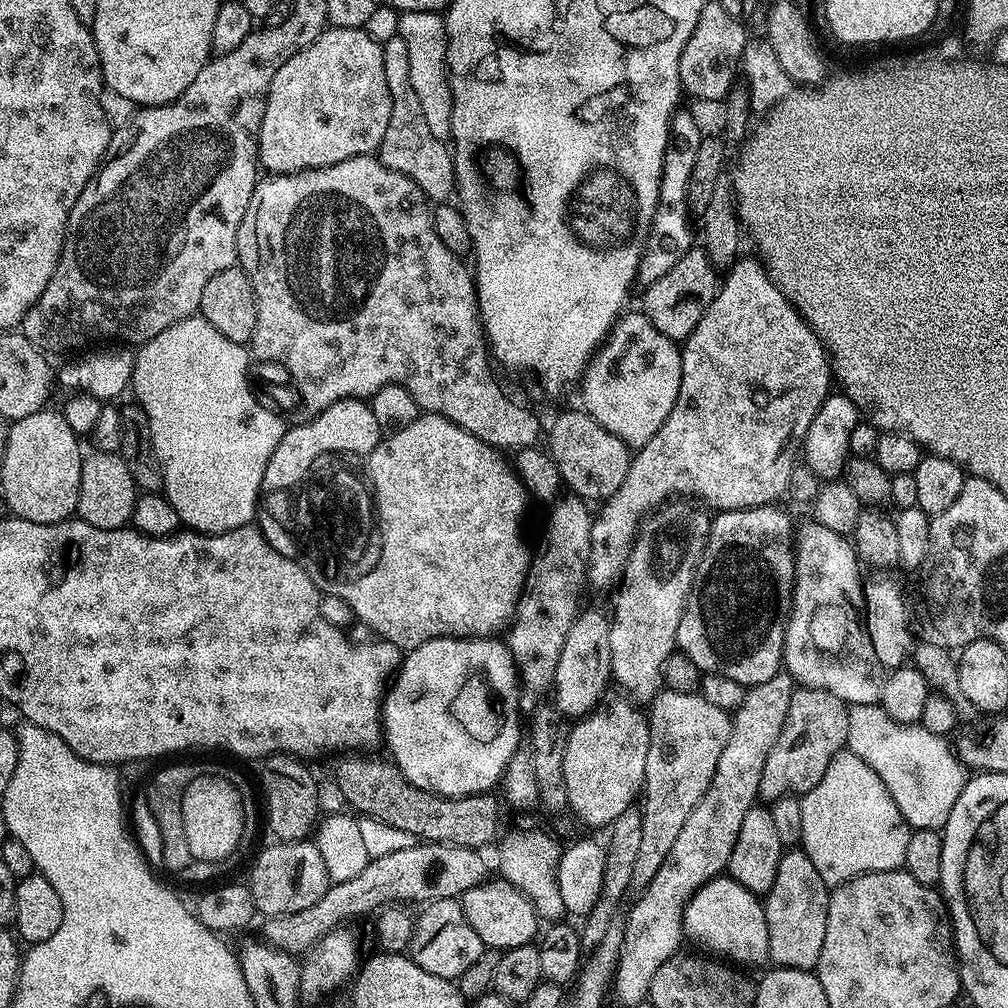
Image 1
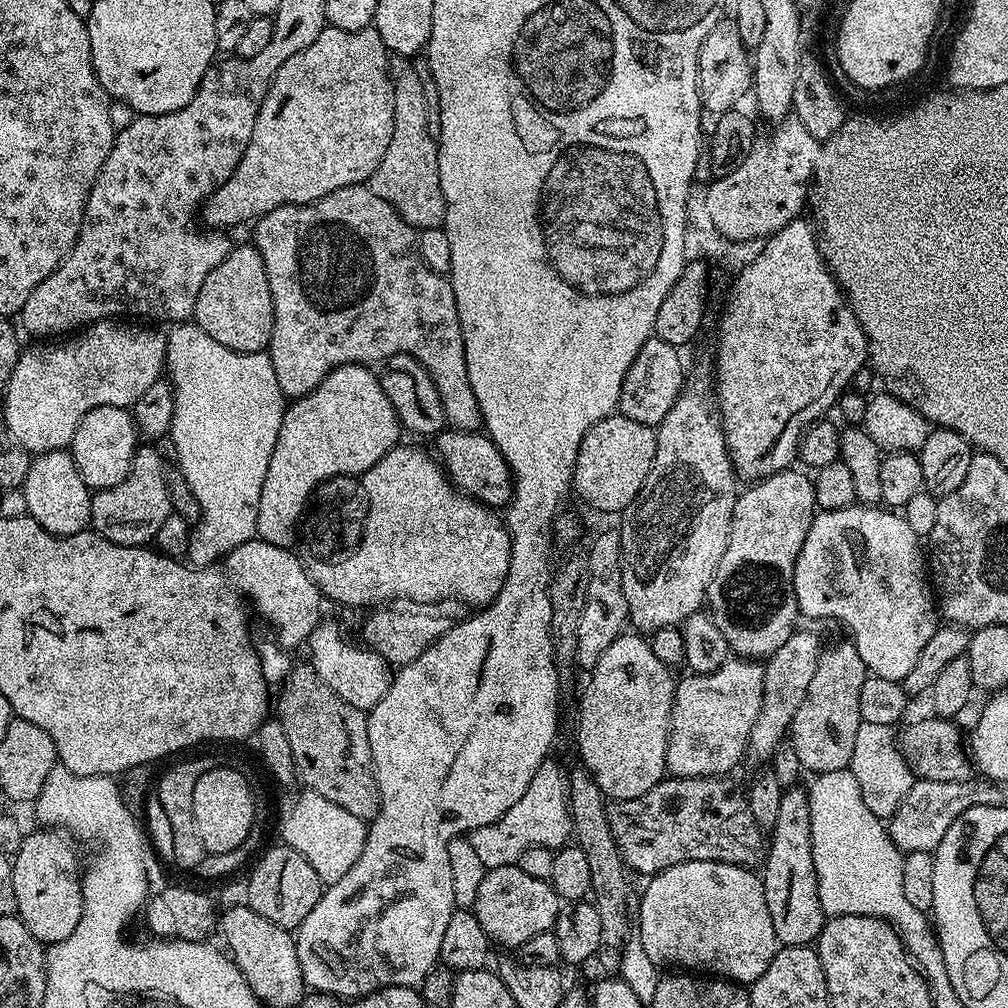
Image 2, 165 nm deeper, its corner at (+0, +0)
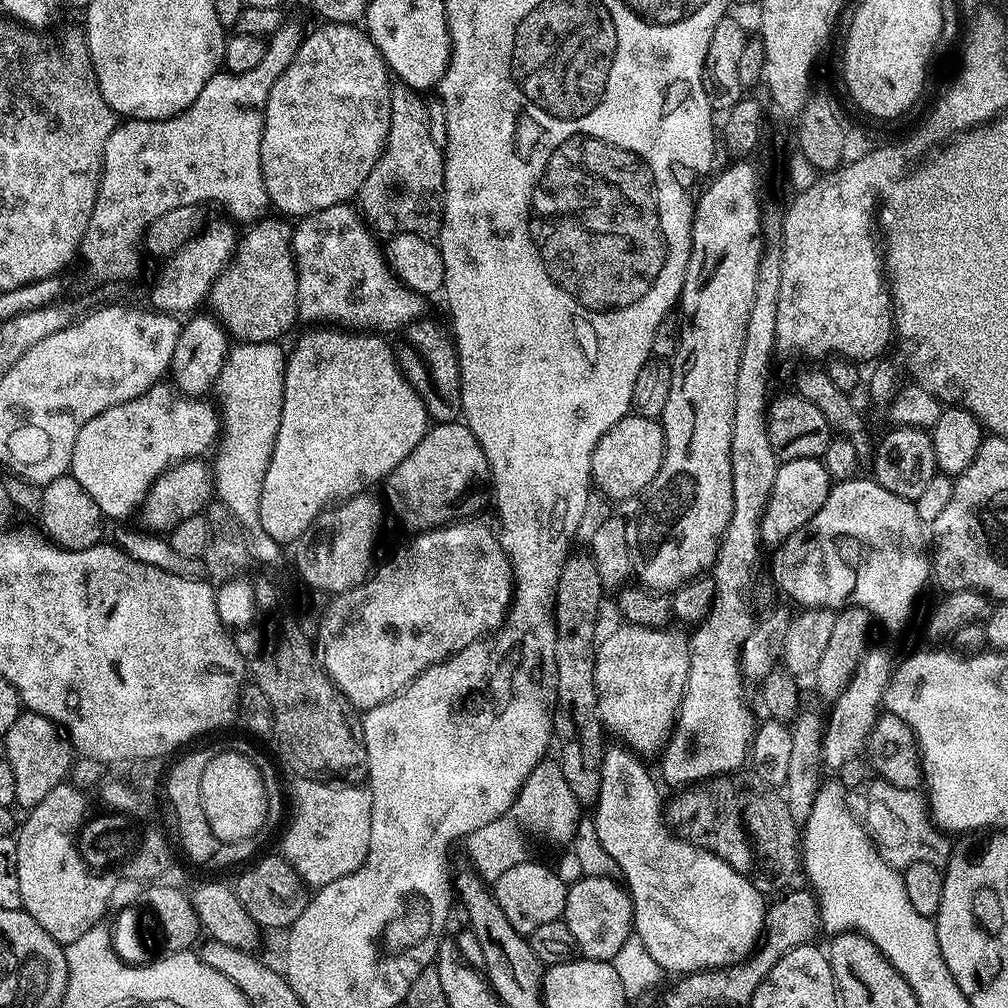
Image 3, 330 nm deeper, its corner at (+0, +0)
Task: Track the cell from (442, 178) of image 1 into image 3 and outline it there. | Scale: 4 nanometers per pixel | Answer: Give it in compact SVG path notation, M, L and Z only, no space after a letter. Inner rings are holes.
M397 83L390 98L390 134L380 153L380 172L392 172L400 184L392 184L396 188L396 216L408 224L420 236L435 237L440 230L440 219L444 217L444 154L439 143L432 141L432 120L428 117L428 108L419 91Z

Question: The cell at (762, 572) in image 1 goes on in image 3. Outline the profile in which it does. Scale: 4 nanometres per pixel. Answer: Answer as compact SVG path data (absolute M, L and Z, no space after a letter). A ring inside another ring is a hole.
M794 458L783 461L777 467L774 490L764 511L764 521L760 524L763 543L778 546L786 538L790 538L790 534L794 534L794 530L806 526L806 522L810 522L810 518L814 518L814 514L818 514L818 510L822 510L822 502L826 502L833 483L823 459Z

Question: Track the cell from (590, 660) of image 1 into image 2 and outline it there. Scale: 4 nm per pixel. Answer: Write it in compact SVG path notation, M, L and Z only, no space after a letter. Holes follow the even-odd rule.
M615 527L600 532L586 548L589 560L590 580L586 589L586 604L579 623L577 636L577 656L575 663L591 670L595 668L598 658L602 658L602 650L614 642L625 631L629 623L626 594L622 594L622 542L619 531Z

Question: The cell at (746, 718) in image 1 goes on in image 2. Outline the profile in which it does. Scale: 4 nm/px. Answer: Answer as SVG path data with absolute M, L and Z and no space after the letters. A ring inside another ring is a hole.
M797 630L778 646L775 654L767 657L764 664L764 681L762 682L762 710L758 710L758 718L750 729L747 755L756 760L771 761L776 747L786 740L792 726L794 714L798 714L798 706L802 706L802 698L810 690L810 681L814 678L814 670L818 670L818 658L822 651L822 643L812 632Z

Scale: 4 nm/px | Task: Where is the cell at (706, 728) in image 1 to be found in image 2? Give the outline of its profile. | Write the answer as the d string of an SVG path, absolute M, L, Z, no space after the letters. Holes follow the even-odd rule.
M729 658L718 670L710 674L685 675L685 680L681 679L676 685L676 693L672 695L672 713L670 714L670 726L668 727L668 745L666 746L666 762L668 763L668 772L673 777L682 776L728 776L731 768L736 768L740 764L740 759L745 759L748 750L748 739L750 738L750 729L754 726L754 721L758 718L758 710L762 710L762 682L764 681L764 664L758 660L747 658Z

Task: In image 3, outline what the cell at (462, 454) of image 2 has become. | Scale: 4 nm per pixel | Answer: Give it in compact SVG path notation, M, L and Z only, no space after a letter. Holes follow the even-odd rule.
M453 422L451 424L433 423L429 427L428 433L394 466L394 470L388 475L388 479L383 481L383 499L386 501L386 508L396 515L396 520L404 528L409 528L409 533L425 531L429 528L443 526L449 522L455 522L461 518L468 518L480 503L486 500L486 489L490 484L490 473L486 454L482 454L482 446L478 446L478 438L463 422Z

